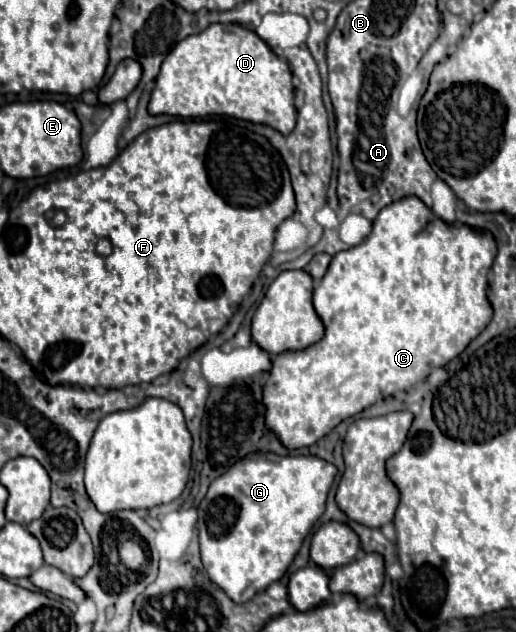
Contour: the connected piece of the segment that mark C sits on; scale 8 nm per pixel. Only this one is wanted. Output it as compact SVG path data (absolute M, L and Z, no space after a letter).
M416 196L402 198L398 202L392 202L384 210L380 210L380 214L376 216L376 220L372 224L372 234L362 244L336 254L332 258L330 266L328 266L326 276L314 288L314 310L316 310L318 318L324 324L324 330L326 330L324 338L320 342L308 346L302 352L284 352L284 354L278 354L278 356L272 358L270 376L268 376L268 382L266 382L264 390L262 390L262 404L266 408L266 412L264 412L266 428L270 432L274 432L276 438L288 450L298 450L298 448L304 448L304 446L312 446L322 436L326 436L332 428L336 428L342 420L360 414L368 406L380 402L384 396L392 394L394 390L412 388L414 384L428 378L428 374L434 368L446 366L450 360L460 356L466 350L466 346L486 328L486 324L492 318L492 310L488 310L486 288L488 288L488 270L490 270L490 266L494 262L494 256L496 256L496 242L494 242L492 234L488 234L488 230L474 230L470 226L450 226L450 224L442 222L440 218L436 218L434 212L428 206L424 206L424 202L420 202L420 198L416 198Z

